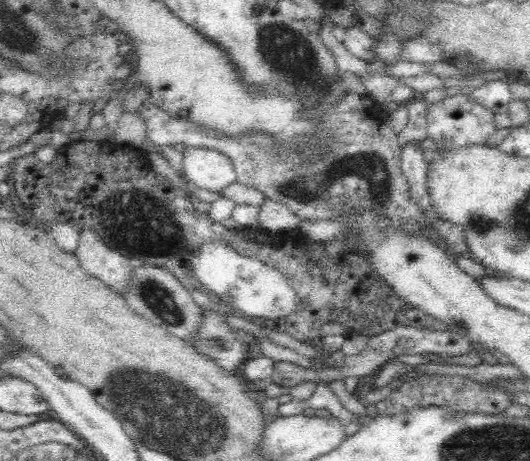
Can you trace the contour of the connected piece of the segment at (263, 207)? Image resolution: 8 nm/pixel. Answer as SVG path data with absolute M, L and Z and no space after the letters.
M267 198L259 206L258 222L258 228L268 234L276 234L297 228L299 218L285 204Z

